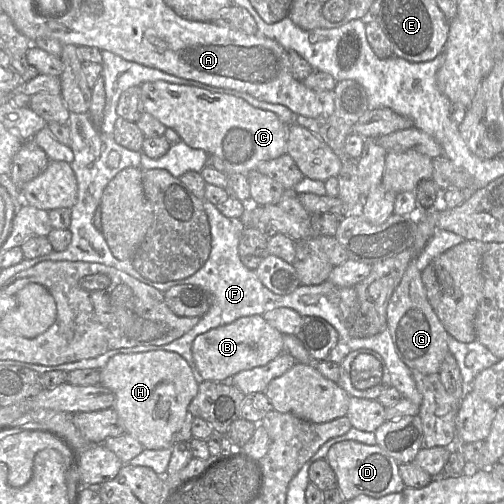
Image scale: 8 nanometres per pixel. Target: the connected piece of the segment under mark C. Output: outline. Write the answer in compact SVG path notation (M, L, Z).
M165 81L145 82L140 85L145 113L152 115L167 128L174 129L187 145L202 149L208 155L219 157L225 173L244 174L257 169L258 165L267 160L275 159L287 153L287 139L290 125L284 123L273 112L256 108L245 100L227 94L218 94L195 87L172 84Z

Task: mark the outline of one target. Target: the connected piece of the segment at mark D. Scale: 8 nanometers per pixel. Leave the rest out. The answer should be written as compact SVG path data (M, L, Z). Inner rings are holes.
M354 440L338 442L330 447L326 461L336 475L337 487L345 501L359 495L380 498L401 492L406 487L399 473L399 464L378 445L366 445Z

